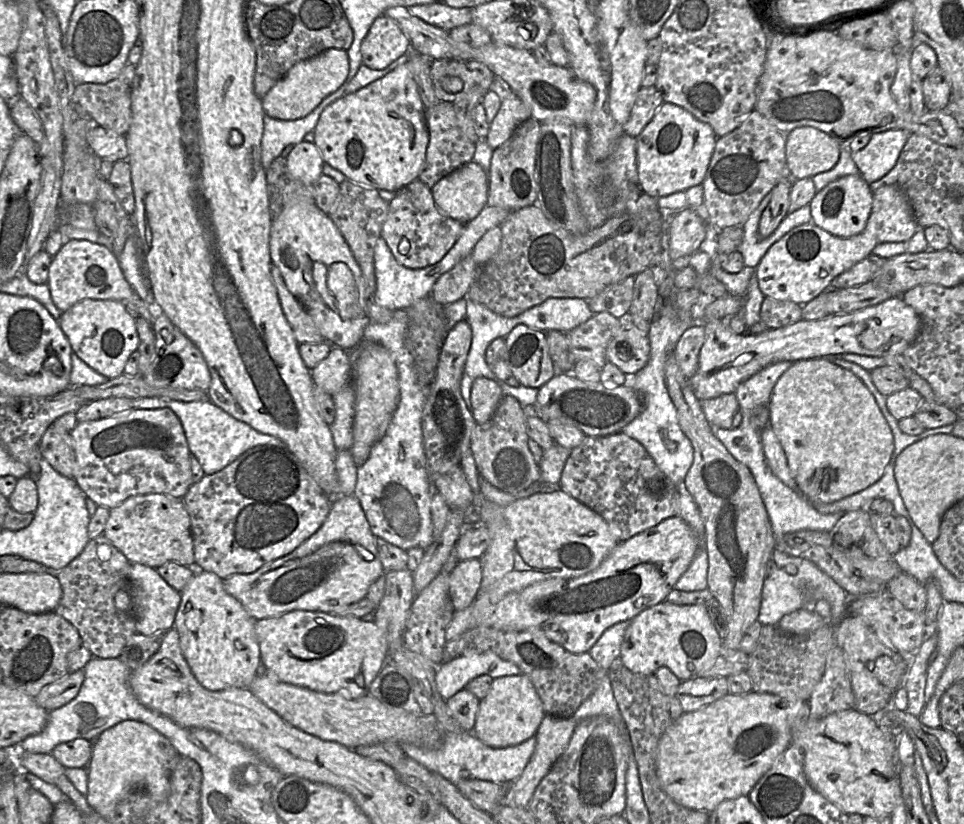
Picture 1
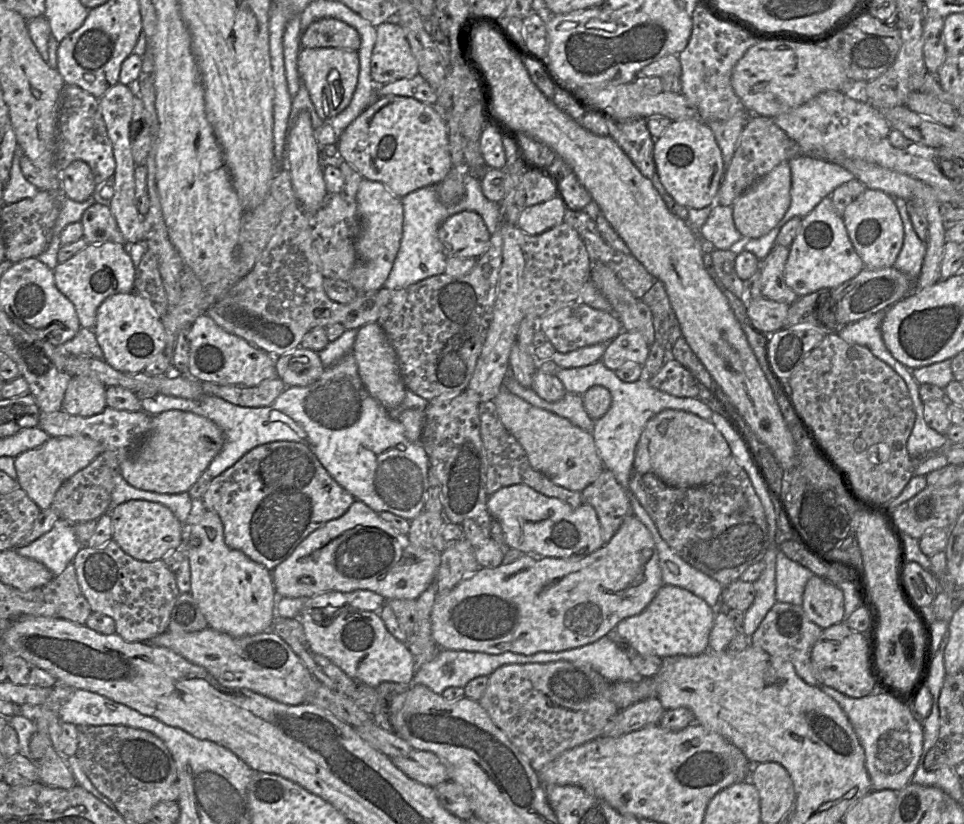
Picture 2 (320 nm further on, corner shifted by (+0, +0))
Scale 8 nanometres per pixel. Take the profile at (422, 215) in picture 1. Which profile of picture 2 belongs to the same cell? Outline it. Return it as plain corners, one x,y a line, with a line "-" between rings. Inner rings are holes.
464,210
440,225
438,238
446,257
480,257
489,247
491,233
478,213

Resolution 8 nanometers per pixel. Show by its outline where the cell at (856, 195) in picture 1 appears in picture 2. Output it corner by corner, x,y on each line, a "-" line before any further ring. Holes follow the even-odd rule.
867,189
846,207
842,218
849,238
866,267
884,269
894,266
903,246
904,229
891,196
880,190

